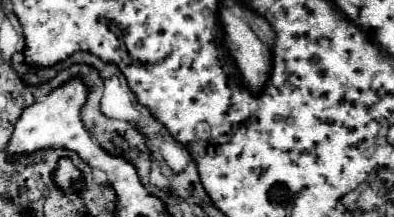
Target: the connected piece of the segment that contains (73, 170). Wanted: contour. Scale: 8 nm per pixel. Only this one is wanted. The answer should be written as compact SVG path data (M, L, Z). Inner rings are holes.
M62 158L60 164L58 164L58 170L54 172L54 182L56 182L56 186L60 186L60 188L64 188L64 190L68 192L68 188L72 188L72 184L74 184L76 180L80 180L80 178L82 178L82 174L80 174L80 170L70 162L70 158Z

